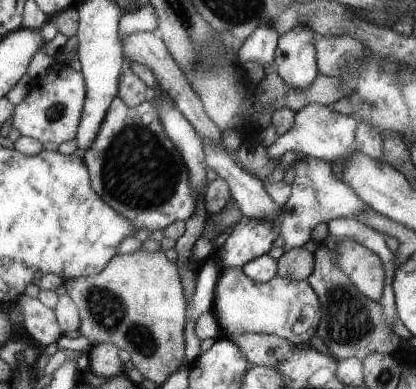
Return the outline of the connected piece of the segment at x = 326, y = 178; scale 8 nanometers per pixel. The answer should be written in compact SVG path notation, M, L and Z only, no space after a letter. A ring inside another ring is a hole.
M310 155L298 158L295 163L284 169L284 175L289 169L294 171L294 181L288 201L282 206L280 215L280 237L284 239L284 250L294 247L303 247L310 241L312 229L318 223L327 223L332 219L356 219L362 213L366 213L370 206L364 203L352 188L349 188L342 180L334 175L332 164L322 159L314 159Z

